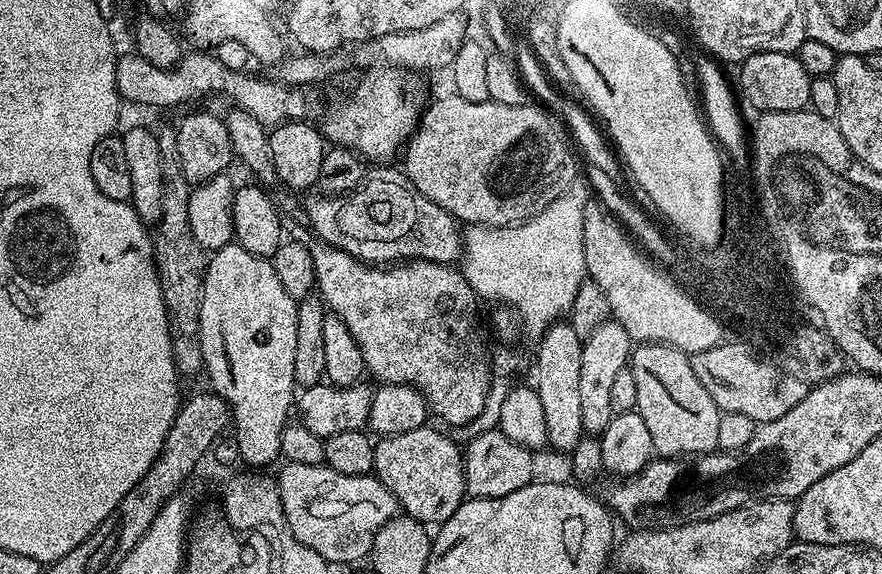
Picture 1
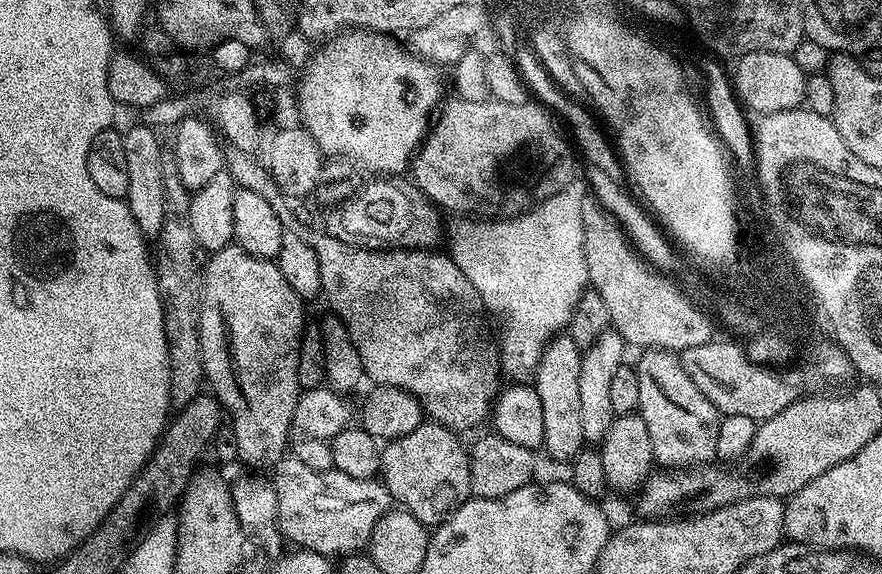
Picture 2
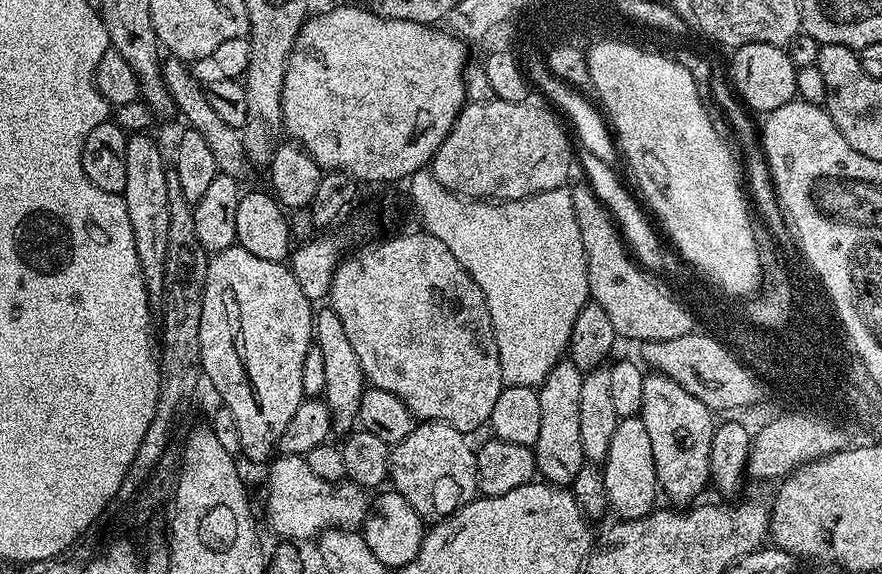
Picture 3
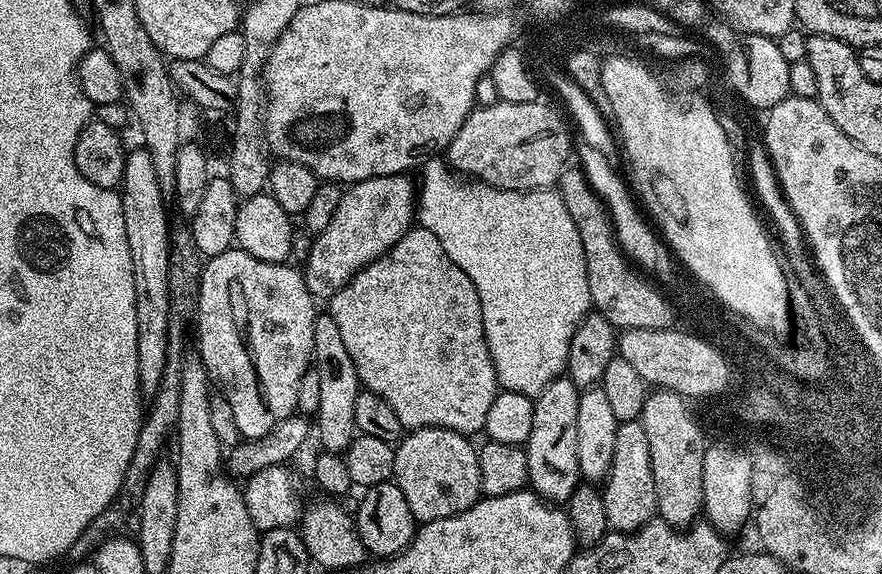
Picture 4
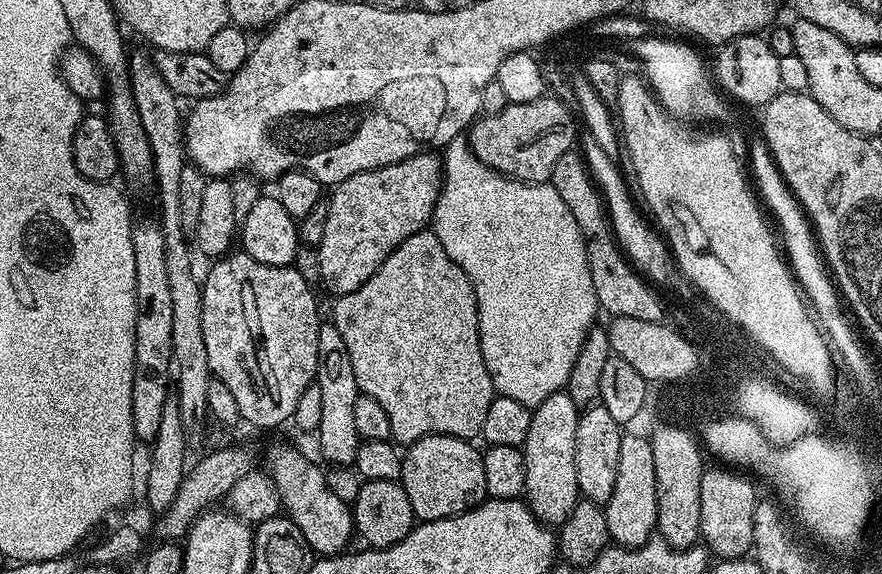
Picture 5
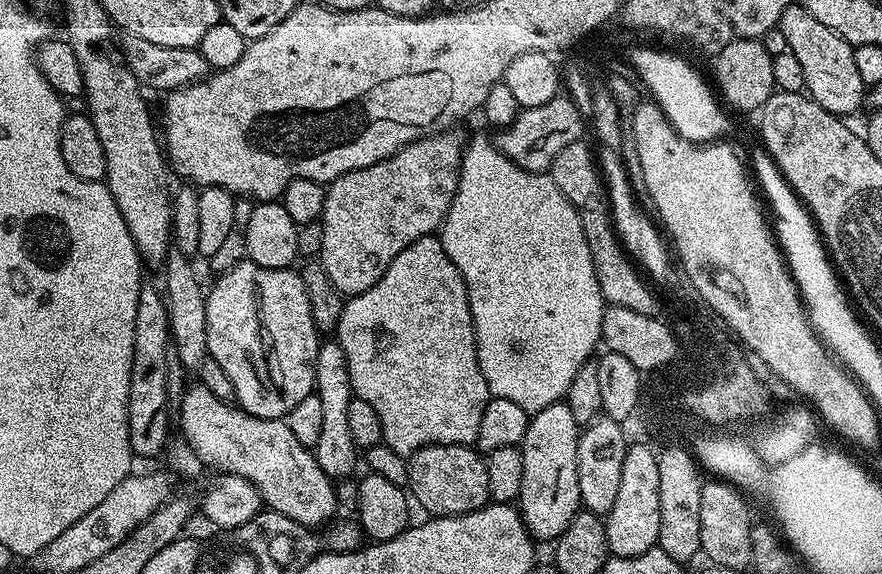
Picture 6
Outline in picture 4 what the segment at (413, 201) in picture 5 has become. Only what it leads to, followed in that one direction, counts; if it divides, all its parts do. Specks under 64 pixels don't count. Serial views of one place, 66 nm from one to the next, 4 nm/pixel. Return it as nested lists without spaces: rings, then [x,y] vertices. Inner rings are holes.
[[[408,174],[375,176],[344,188],[330,226],[313,239],[310,254],[302,264],[304,281],[313,298],[319,292],[338,294],[354,274],[389,252],[412,229],[418,216],[418,188],[412,178]]]

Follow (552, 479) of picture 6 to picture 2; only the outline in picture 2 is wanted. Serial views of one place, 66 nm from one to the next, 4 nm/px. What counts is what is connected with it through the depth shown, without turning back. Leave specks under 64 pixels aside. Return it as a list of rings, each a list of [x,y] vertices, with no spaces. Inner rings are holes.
[[[567,334],[556,336],[548,343],[534,373],[534,387],[538,394],[538,399],[542,402],[543,428],[546,429],[543,451],[545,453],[549,452],[554,459],[564,460],[564,462],[571,462],[585,447],[584,439],[582,438],[582,425],[580,425],[578,395],[578,377],[581,374],[582,349]]]

